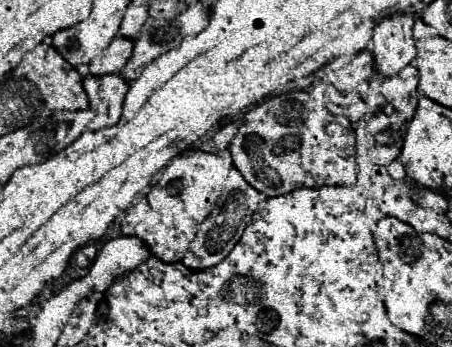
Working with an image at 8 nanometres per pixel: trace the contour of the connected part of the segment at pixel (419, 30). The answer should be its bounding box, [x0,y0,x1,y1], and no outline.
[414,21,436,41]

